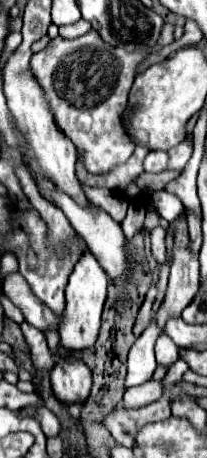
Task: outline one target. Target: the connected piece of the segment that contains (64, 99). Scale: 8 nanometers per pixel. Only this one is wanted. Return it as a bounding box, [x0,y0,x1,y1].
[31,23,175,175]

